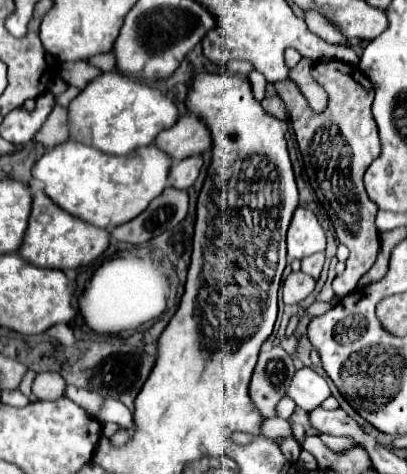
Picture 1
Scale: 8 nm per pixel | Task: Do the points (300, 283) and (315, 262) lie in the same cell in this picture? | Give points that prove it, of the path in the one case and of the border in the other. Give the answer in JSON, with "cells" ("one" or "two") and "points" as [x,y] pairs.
{"cells":"two","points":[[293,272],[303,271],[306,275],[312,276],[316,280]]}

